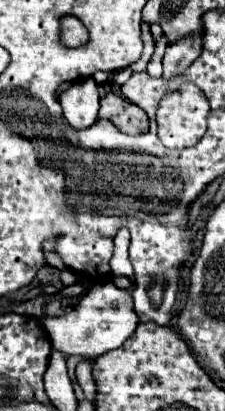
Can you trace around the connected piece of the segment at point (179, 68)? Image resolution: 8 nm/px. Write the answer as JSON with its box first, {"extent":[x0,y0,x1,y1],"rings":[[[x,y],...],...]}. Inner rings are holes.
{"extent":[162,38,202,82],"rings":[[[184,38],[170,44],[162,60],[164,64],[162,78],[170,82],[176,76],[180,76],[200,56],[200,52],[202,52],[202,38]]]}

